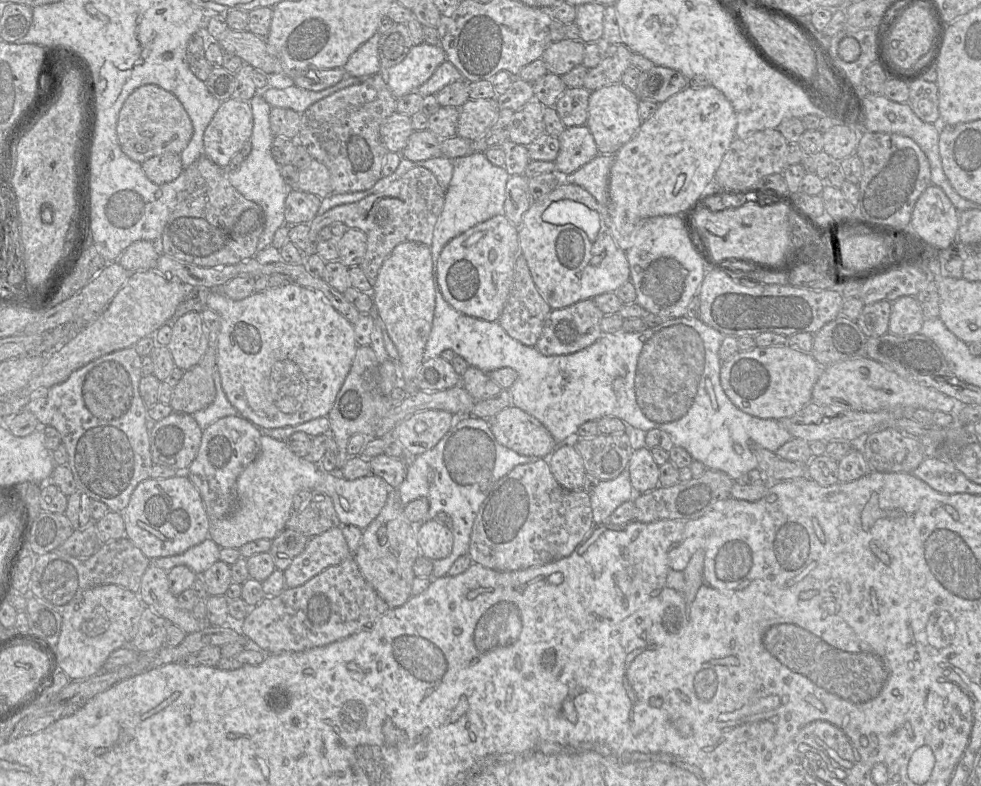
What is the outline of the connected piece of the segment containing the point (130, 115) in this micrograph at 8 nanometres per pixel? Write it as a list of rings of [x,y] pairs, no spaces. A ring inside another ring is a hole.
[[[155,84],[135,89],[125,100],[118,117],[117,136],[122,151],[142,164],[164,153],[181,154],[193,135],[192,122],[180,101]]]

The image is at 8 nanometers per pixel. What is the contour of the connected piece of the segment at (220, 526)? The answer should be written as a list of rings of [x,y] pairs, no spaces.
[[[262,435],[259,456],[238,477],[238,505],[236,510],[227,517],[211,519],[209,537],[221,548],[238,549],[258,539],[273,540],[286,528],[286,523],[293,514],[294,496],[301,490],[324,491],[332,498],[341,526],[356,526],[361,530],[366,529],[380,514],[391,491],[386,481],[379,476],[371,474],[355,480],[346,480],[340,472],[325,472],[318,463],[298,457],[289,449],[286,441]]]

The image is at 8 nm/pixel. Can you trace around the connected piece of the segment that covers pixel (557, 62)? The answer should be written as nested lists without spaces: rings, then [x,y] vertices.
[[[563,39],[552,42],[541,59],[545,62],[549,73],[562,76],[582,64],[585,45],[581,40]]]

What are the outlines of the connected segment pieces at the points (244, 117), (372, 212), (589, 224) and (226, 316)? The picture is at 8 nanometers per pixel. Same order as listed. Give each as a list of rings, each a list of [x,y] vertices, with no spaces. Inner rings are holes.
[[[230,98],[221,103],[204,132],[204,155],[216,165],[226,168],[232,157],[241,152],[245,142],[251,139],[253,114],[250,102]]]
[[[414,167],[394,181],[386,190],[371,194],[364,199],[336,206],[310,222],[309,238],[318,241],[322,228],[333,223],[343,223],[367,236],[367,250],[359,267],[374,286],[384,260],[402,242],[416,242],[430,246],[435,225],[443,211],[446,190],[440,186],[434,174],[424,167]]]
[[[570,199],[553,202],[544,212],[543,220],[556,225],[573,224],[585,231],[592,242],[596,241],[600,230],[598,212]]]
[[[287,282],[281,287],[254,292],[247,298],[236,301],[220,290],[210,290],[206,307],[220,317],[217,368],[224,392],[241,416],[259,429],[297,426],[320,417],[328,417],[350,372],[358,345],[354,325],[321,292]]]

